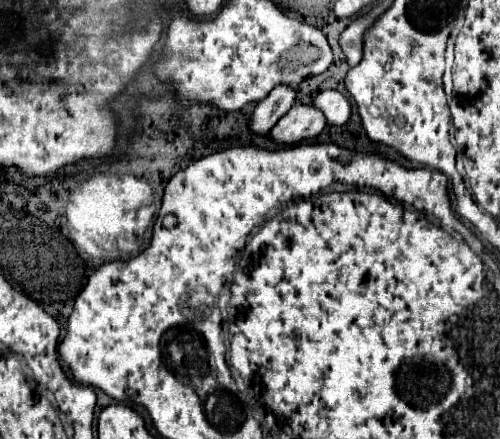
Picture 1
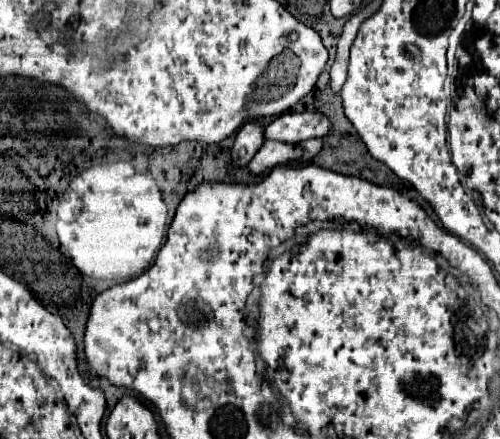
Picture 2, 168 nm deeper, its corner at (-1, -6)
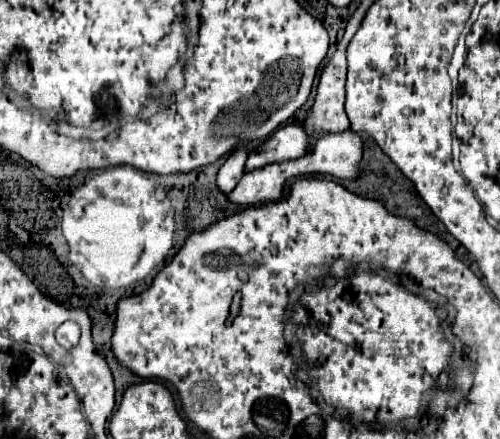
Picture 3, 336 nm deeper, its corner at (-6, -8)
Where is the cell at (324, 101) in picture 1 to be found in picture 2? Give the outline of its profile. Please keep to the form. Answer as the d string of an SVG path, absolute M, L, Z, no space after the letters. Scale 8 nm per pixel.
M285 112L265 126L263 136L265 140L297 144L309 138L325 136L329 132L329 126L331 124L327 116L317 112L295 112L295 114Z

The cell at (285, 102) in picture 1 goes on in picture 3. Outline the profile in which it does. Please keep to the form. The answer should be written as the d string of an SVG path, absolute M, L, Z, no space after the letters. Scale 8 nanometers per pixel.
M240 146L238 150L234 150L234 152L228 156L228 160L226 160L224 166L220 168L218 180L216 180L216 184L218 184L218 188L220 188L222 192L228 194L228 192L232 192L232 190L236 188L238 180L240 180L242 174L244 174L246 160L248 160L248 150L246 150L244 146Z

